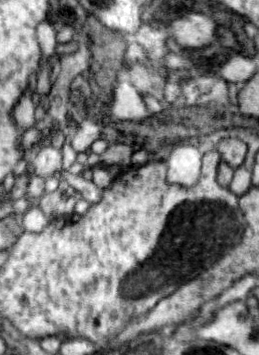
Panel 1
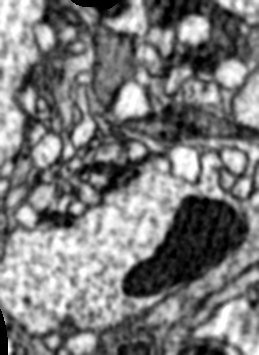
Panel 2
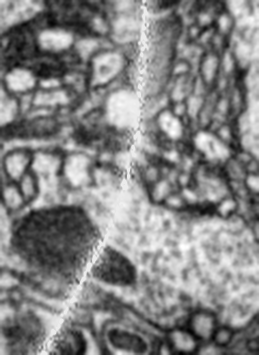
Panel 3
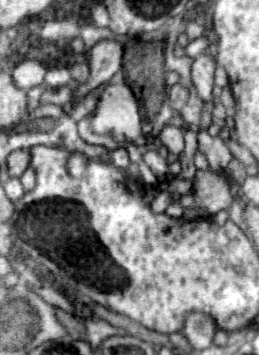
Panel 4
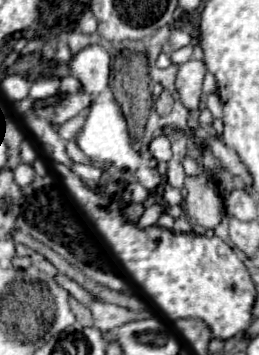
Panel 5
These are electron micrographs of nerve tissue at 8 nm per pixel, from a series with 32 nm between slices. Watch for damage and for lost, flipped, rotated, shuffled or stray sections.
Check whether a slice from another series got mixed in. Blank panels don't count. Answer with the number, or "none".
none

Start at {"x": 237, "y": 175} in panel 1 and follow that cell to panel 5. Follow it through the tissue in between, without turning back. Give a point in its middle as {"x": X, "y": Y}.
{"x": 24, "y": 175}

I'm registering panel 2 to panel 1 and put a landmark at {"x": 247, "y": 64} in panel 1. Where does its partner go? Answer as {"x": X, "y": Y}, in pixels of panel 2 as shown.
{"x": 241, "y": 67}

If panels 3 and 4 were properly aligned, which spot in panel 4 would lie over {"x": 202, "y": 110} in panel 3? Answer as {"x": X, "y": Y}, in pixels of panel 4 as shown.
{"x": 201, "y": 116}

